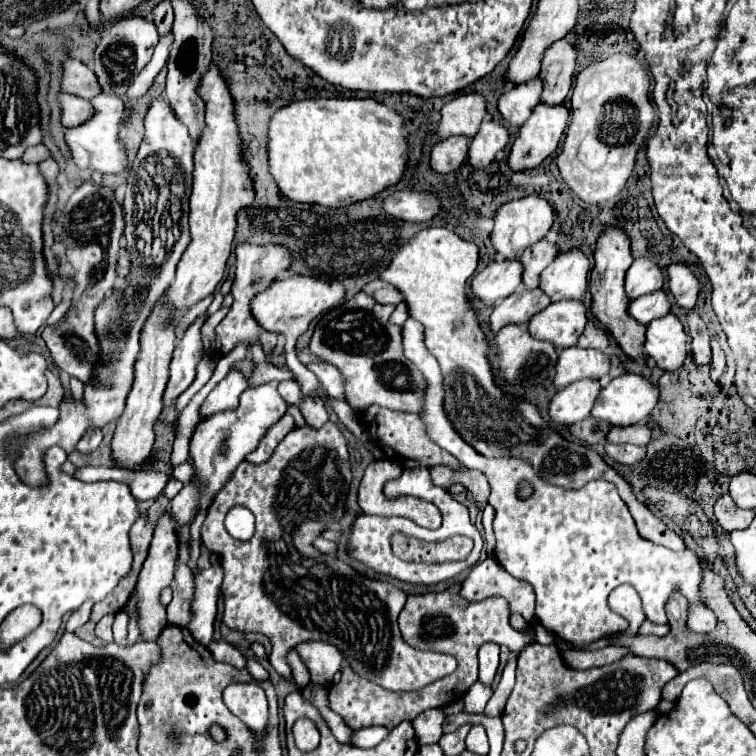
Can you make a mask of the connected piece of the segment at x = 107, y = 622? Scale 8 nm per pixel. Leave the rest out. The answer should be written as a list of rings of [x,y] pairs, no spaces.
[[[105,616],[105,618],[101,618],[101,620],[97,622],[97,626],[95,626],[95,634],[97,634],[97,638],[103,640],[105,644],[113,642],[113,632],[111,632],[113,618],[115,618],[115,616]]]

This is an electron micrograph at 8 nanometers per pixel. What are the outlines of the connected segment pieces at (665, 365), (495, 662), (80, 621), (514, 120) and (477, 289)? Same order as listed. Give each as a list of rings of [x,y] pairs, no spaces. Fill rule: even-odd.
[[[667,314],[657,318],[647,328],[647,354],[665,372],[675,372],[683,366],[687,356],[687,334],[677,316]]]
[[[483,644],[479,650],[479,680],[483,684],[491,684],[497,668],[499,668],[499,646]]]
[[[83,602],[77,610],[73,610],[73,614],[71,614],[69,620],[67,620],[67,630],[69,630],[69,632],[73,632],[75,628],[83,626],[83,624],[89,620],[91,606],[93,606],[93,602]]]
[[[529,80],[525,84],[513,86],[501,94],[497,110],[503,122],[511,128],[521,128],[523,122],[529,118],[533,106],[537,106],[541,96],[541,80]]]
[[[519,260],[493,262],[471,280],[469,296],[473,300],[481,300],[485,306],[495,306],[499,300],[511,296],[519,286],[521,286]]]

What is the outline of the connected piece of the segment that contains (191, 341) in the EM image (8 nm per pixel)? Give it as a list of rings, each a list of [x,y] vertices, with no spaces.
[[[205,314],[199,316],[185,332],[185,336],[177,342],[177,348],[173,352],[171,360],[171,376],[163,394],[163,406],[173,406],[175,400],[191,386],[195,378],[195,366],[199,364],[203,356],[203,344],[201,344],[201,326],[205,322]]]

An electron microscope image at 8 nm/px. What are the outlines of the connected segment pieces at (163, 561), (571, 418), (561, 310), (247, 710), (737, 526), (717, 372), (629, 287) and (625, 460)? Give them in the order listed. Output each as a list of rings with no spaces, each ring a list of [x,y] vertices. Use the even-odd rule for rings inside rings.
[[[167,514],[159,518],[159,524],[155,528],[155,536],[149,548],[149,556],[143,564],[143,570],[139,574],[137,582],[137,622],[139,622],[139,632],[143,642],[155,642],[161,634],[161,628],[167,626],[167,612],[165,606],[159,604],[159,594],[165,586],[169,586],[175,570],[175,560],[177,560],[177,532],[173,530],[173,524]]]
[[[579,380],[559,390],[549,404],[549,418],[555,424],[571,426],[589,416],[601,386],[597,380]]]
[[[581,300],[551,302],[541,314],[535,314],[527,330],[533,338],[543,342],[553,342],[559,350],[575,346],[587,324],[585,306]]]
[[[233,684],[223,690],[223,702],[227,708],[241,718],[257,736],[267,726],[267,698],[265,690],[257,684]]]
[[[725,494],[715,502],[715,518],[723,530],[731,532],[731,530],[743,530],[745,526],[749,526],[753,520],[753,512],[749,512],[749,510],[747,510],[747,514],[739,512],[737,506],[733,504],[731,496]]]
[[[711,338],[711,350],[713,350],[713,360],[709,364],[709,376],[713,382],[719,382],[723,370],[725,370],[725,354],[721,350],[721,346],[717,344],[715,338]]]
[[[637,258],[625,274],[625,292],[629,300],[661,290],[663,274],[653,258]]]
[[[607,444],[607,446],[605,446],[605,454],[607,454],[611,460],[619,462],[619,464],[633,466],[633,464],[637,464],[637,462],[643,458],[645,448],[633,446],[633,444]]]

